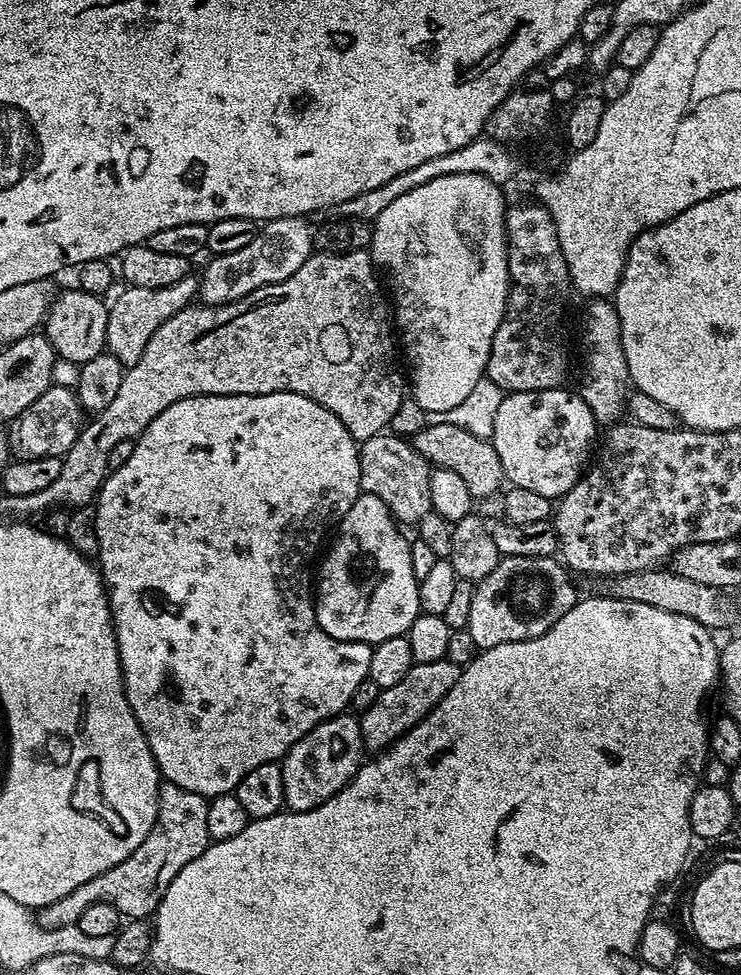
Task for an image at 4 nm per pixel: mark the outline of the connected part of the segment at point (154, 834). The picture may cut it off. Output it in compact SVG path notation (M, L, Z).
M167 782L161 783L158 814L147 838L137 844L126 859L118 862L118 866L98 874L98 878L90 878L90 882L66 894L66 898L39 909L39 923L44 928L76 924L82 912L94 903L109 903L124 918L151 917L170 882L174 882L174 878L187 864L194 862L194 858L207 850L210 843L206 830L207 809L208 800L194 794L194 790L182 790Z

